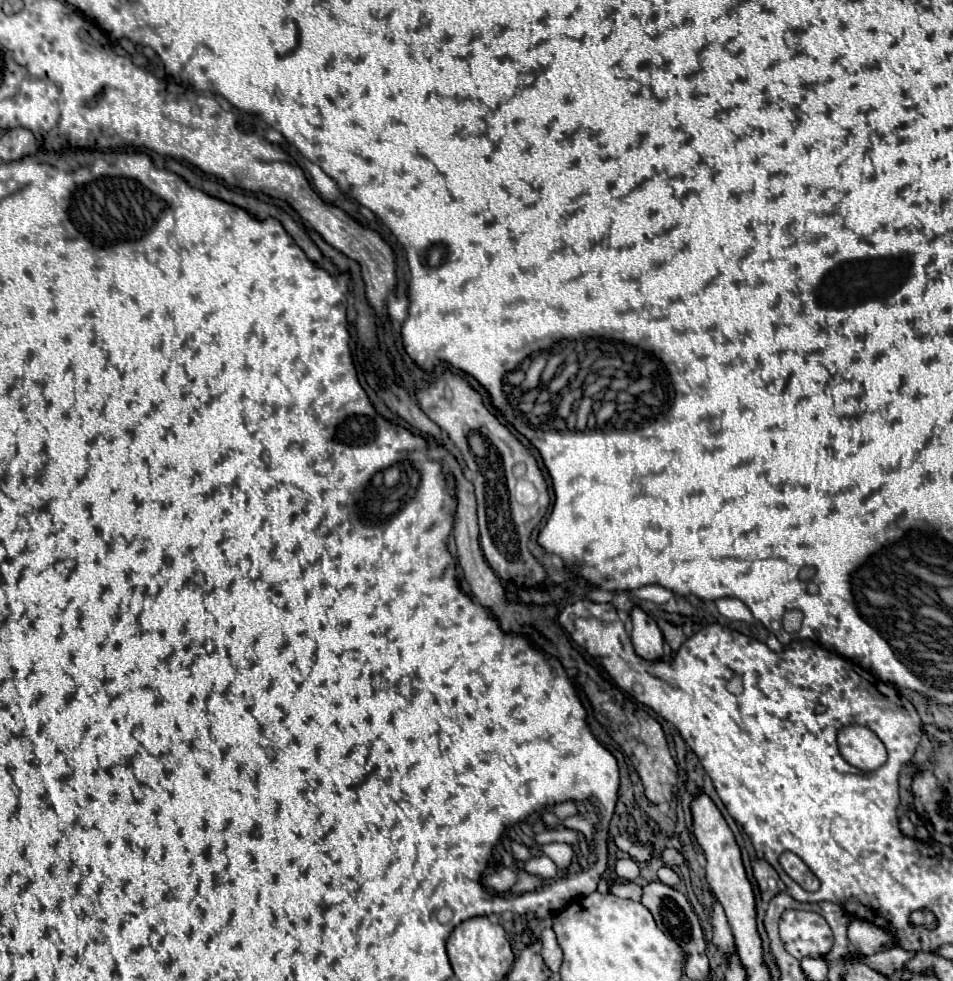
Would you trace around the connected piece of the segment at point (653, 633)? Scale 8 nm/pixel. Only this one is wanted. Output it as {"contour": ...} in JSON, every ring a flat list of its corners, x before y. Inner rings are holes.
{"contour":[[642,609,632,611,632,645,634,651,646,661,660,661,664,657,664,637,656,625,656,621,646,615]]}

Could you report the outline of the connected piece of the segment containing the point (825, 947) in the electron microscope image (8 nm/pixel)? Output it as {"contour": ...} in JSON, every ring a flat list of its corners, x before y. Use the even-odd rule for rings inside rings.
{"contour":[[788,909,780,917,778,927,784,949,796,959,802,959,804,955,812,959,824,958,831,950,832,929,818,913]]}

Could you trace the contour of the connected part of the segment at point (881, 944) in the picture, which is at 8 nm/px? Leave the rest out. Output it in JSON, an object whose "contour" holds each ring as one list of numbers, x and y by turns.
{"contour":[[852,917,848,925,848,941,852,949,860,955,872,955,878,951,884,951,894,945,894,935,890,931,884,931,868,921]]}

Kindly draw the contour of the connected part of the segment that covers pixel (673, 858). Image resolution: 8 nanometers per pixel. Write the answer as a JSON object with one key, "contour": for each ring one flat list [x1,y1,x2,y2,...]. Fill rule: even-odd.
{"contour":[[664,847,660,859,664,861,664,865,668,865,668,867,672,867,672,869,686,863,686,857,684,857,682,851,678,851,676,847]]}

